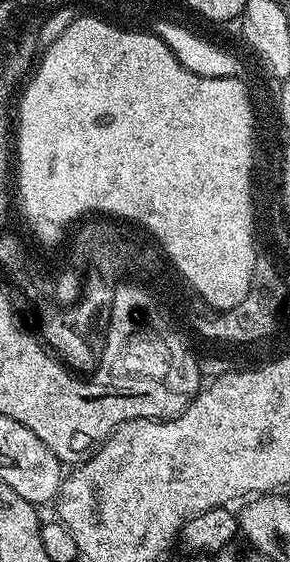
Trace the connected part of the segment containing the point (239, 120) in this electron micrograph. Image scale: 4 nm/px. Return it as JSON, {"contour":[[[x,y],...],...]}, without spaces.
{"contour":[[[72,24],[45,49],[47,59],[41,61],[39,80],[26,95],[24,105],[24,137],[16,143],[16,200],[22,203],[26,216],[38,226],[70,226],[73,220],[98,212],[103,217],[112,218],[116,212],[132,214],[145,226],[154,228],[157,236],[162,236],[162,244],[168,245],[170,257],[178,260],[178,268],[191,276],[187,285],[202,297],[211,308],[225,310],[237,306],[249,293],[254,284],[256,266],[256,215],[254,216],[255,193],[244,187],[244,173],[253,165],[250,162],[250,143],[246,141],[246,124],[250,120],[255,105],[246,108],[244,100],[247,90],[238,88],[237,79],[199,79],[197,74],[185,71],[168,45],[152,38],[150,32],[130,30],[126,34],[114,28],[102,28],[95,24],[76,26]]]}

